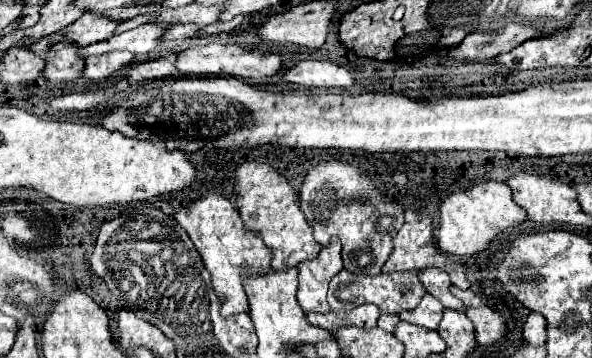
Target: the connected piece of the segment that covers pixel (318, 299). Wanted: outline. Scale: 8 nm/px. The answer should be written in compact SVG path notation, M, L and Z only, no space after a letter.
M333 238L331 244L321 250L319 258L303 262L297 268L299 268L299 292L297 292L299 306L305 312L327 314L331 310L327 304L327 286L331 278L343 270L339 238Z

